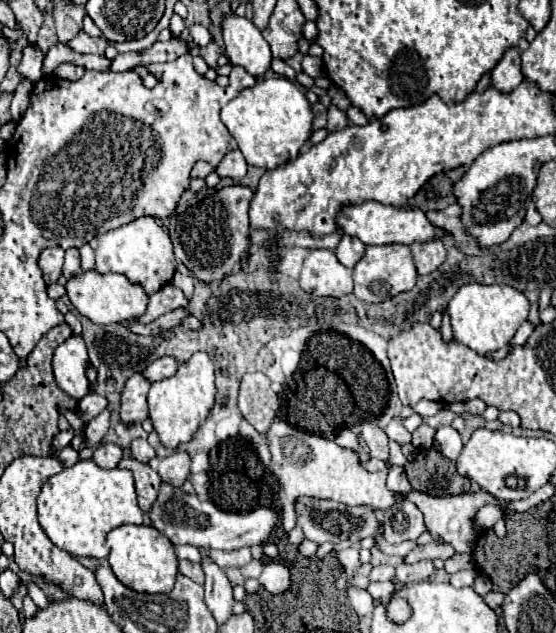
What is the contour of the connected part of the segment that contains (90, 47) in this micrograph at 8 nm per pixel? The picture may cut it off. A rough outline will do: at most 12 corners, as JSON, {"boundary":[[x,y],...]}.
{"boundary":[[86,32],[68,42],[76,54],[104,54],[106,38]]}

